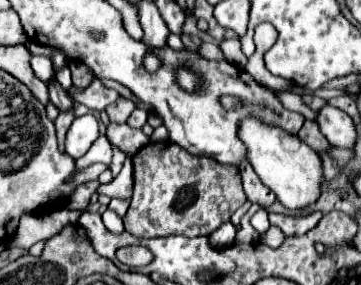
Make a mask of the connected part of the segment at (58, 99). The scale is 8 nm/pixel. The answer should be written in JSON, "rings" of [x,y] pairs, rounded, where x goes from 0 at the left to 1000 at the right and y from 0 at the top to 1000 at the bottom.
{"rings":[[[150,270],[150,291],[139,291],[139,354],[161,375],[161,382],[194,382],[199,375],[199,347],[188,340],[188,326],[172,312],[172,298],[155,284]]]}

